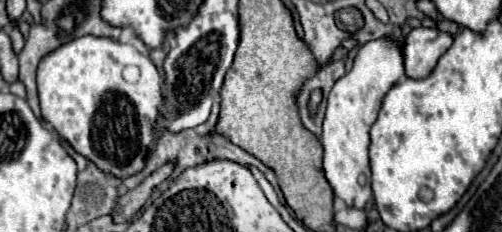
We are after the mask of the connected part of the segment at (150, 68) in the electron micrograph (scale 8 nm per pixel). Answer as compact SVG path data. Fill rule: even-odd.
M85 36L61 44L41 58L37 66L37 90L41 102L43 120L53 126L61 138L65 138L79 154L95 162L103 172L111 172L119 178L137 174L149 154L149 144L155 144L155 120L163 102L161 76L149 56L143 56L129 44L121 44L113 38ZM133 66L135 74L127 74L125 68Z

